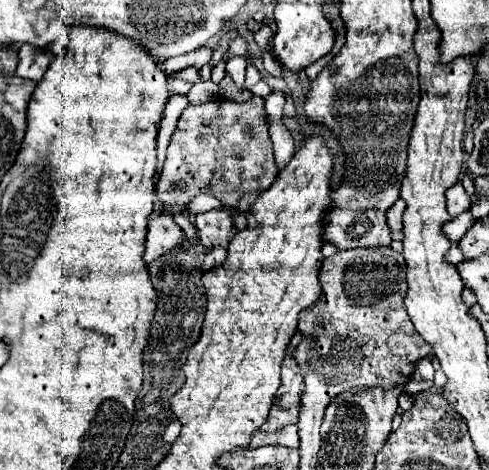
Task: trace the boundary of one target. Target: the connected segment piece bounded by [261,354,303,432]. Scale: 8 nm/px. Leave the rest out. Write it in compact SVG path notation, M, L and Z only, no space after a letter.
M289 354L283 360L281 366L281 386L275 394L275 402L271 406L267 422L261 426L261 430L279 430L287 424L295 424L299 420L299 394L303 386L303 376L299 366L295 364L295 358Z

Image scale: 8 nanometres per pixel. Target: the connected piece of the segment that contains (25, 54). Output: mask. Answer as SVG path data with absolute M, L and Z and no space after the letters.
M23 44L19 48L19 66L17 66L17 76L31 78L31 80L41 80L45 70L49 68L51 54L47 54L47 48L35 50L31 44Z

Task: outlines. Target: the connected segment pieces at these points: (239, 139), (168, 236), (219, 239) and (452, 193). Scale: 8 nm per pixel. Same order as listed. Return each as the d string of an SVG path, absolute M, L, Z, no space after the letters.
M217 96L203 104L189 104L177 120L157 182L157 198L163 206L187 208L191 198L207 192L223 206L237 206L245 194L267 190L277 172L265 122L265 100L255 96L245 104L237 104Z
M169 214L153 216L149 220L149 232L147 232L143 260L149 264L149 262L165 256L171 250L177 250L177 248L187 250L189 246L185 246L185 244L187 244L185 232L177 226L177 222Z
M219 208L207 214L195 216L195 226L199 228L201 244L205 248L215 248L215 246L227 248L229 246L231 238L237 234L237 228L231 222L231 214L233 214L233 208Z
M457 182L455 186L451 186L445 196L447 196L447 212L449 212L451 216L459 216L461 212L469 210L469 206L471 206L469 196L467 196L467 192L463 190L463 184L461 184L461 182Z

